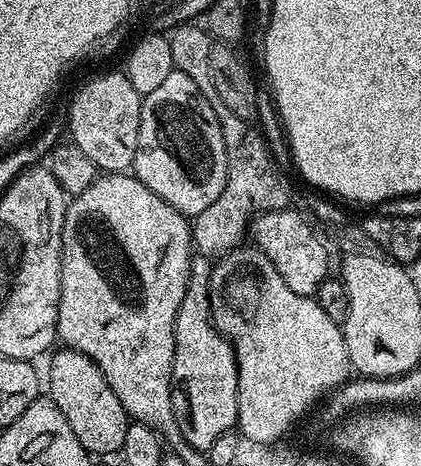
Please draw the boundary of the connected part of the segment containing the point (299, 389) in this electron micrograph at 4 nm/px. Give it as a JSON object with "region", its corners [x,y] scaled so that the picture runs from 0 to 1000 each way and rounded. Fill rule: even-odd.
{"region":[[[570,528],[508,560],[496,648],[511,704],[546,734],[558,755],[568,830],[563,927],[580,946],[660,955],[682,925],[684,933],[779,843],[822,822],[836,805],[812,702],[784,687],[748,635],[717,635],[686,622],[677,597],[658,588],[658,571],[629,554],[620,534]]]}

